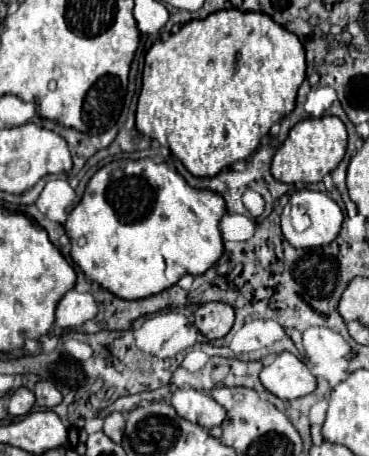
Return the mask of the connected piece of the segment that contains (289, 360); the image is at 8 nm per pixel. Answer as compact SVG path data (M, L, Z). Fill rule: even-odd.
M287 351L279 353L273 359L273 363L263 367L261 383L265 385L267 391L285 401L309 395L317 387L317 379L311 373L311 369L301 359Z

